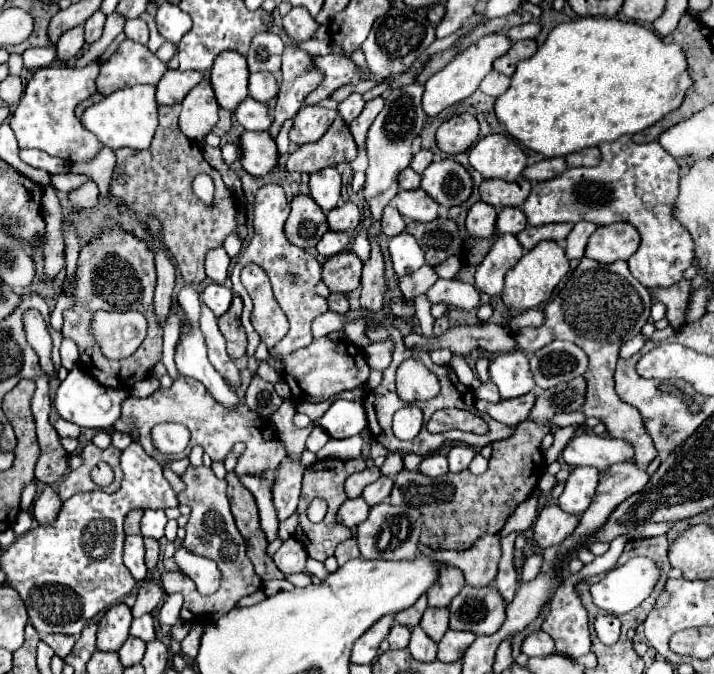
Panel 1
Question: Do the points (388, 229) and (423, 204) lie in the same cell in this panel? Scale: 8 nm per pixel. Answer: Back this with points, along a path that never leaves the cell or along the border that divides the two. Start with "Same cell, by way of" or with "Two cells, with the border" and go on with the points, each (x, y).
Two cells, with the border (391, 204), (399, 210), (399, 213), (401, 213), (401, 215), (405, 219), (407, 219), (407, 221)

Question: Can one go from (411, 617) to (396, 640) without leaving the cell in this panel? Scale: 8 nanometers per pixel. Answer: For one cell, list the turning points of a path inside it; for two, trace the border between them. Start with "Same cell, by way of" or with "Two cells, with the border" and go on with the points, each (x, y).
Two cells, with the border (394, 622), (400, 623), (405, 627), (412, 628)

